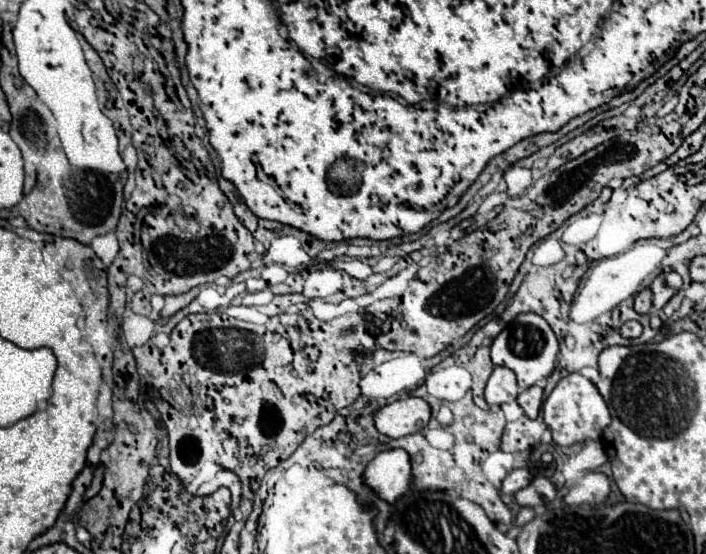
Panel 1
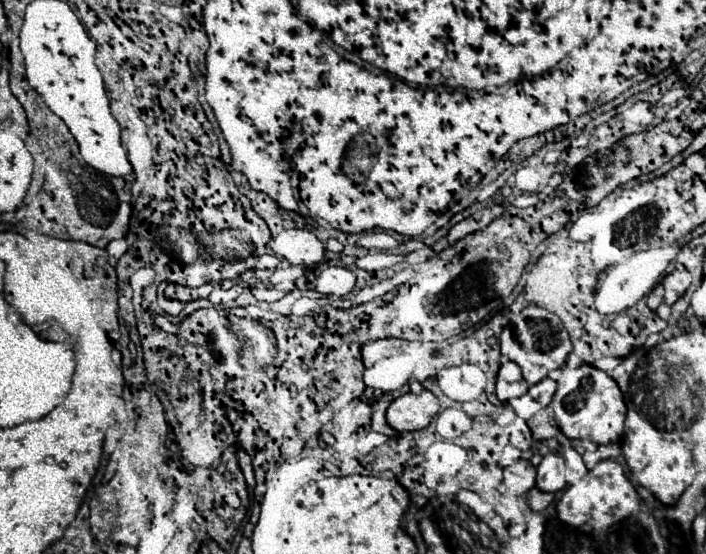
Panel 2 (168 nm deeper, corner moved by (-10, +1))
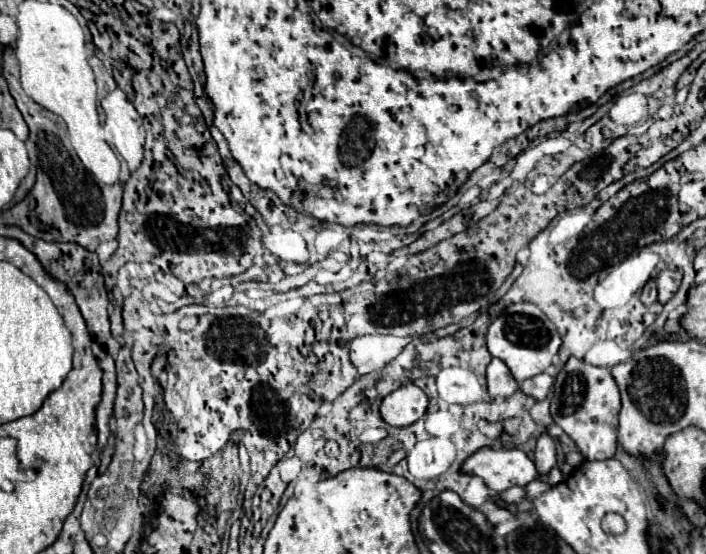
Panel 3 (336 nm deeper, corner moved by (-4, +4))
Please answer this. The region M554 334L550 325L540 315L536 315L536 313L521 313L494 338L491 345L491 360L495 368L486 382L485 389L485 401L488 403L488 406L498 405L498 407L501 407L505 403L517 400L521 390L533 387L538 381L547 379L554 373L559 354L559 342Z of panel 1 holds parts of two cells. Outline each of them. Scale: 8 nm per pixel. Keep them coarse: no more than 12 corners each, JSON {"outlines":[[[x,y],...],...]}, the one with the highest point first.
{"outlines":[[[521,313],[491,345],[519,390],[557,367],[559,342],[536,313]],[[495,366],[486,382],[488,406],[517,400],[516,374]]]}

